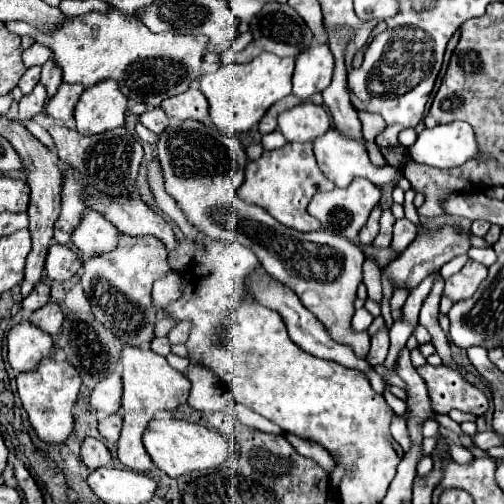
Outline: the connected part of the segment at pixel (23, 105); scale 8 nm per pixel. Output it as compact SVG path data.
M37 83L35 89L33 89L29 95L25 95L25 97L21 99L15 121L25 121L25 119L31 119L33 115L41 113L43 107L45 107L45 99L47 99L45 87L43 87L41 83Z

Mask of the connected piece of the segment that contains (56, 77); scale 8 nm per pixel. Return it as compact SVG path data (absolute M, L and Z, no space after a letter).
M49 59L49 61L43 65L43 71L41 71L41 83L47 87L49 97L55 95L57 87L61 85L61 67L57 67L53 59Z

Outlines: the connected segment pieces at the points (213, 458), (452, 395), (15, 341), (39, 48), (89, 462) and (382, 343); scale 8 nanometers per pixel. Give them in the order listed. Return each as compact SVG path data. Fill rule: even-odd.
M153 419L145 429L143 443L153 463L169 477L181 477L193 471L213 469L231 457L231 443L221 433L179 419Z
M423 365L417 367L417 373L423 377L433 411L449 413L451 409L459 409L473 415L483 415L487 411L487 397L475 385L467 383L455 369L447 365Z
M21 321L7 333L7 345L9 345L7 355L13 371L21 373L35 369L37 363L51 353L53 339L37 325Z
M31 45L29 49L23 51L23 63L25 67L33 67L33 65L43 65L49 57L51 57L51 49L47 45Z
M87 437L81 445L81 459L89 469L99 469L111 465L111 453L103 441Z
M381 329L377 335L371 337L371 349L369 349L369 355L367 355L367 361L377 367L385 361L387 357L387 351L389 351L389 335L385 329Z

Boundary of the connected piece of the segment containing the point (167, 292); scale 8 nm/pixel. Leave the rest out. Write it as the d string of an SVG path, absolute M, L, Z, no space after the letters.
M171 271L163 279L155 281L155 285L153 285L153 303L157 305L157 309L165 309L167 305L177 301L179 297L181 297L181 277L175 271Z

